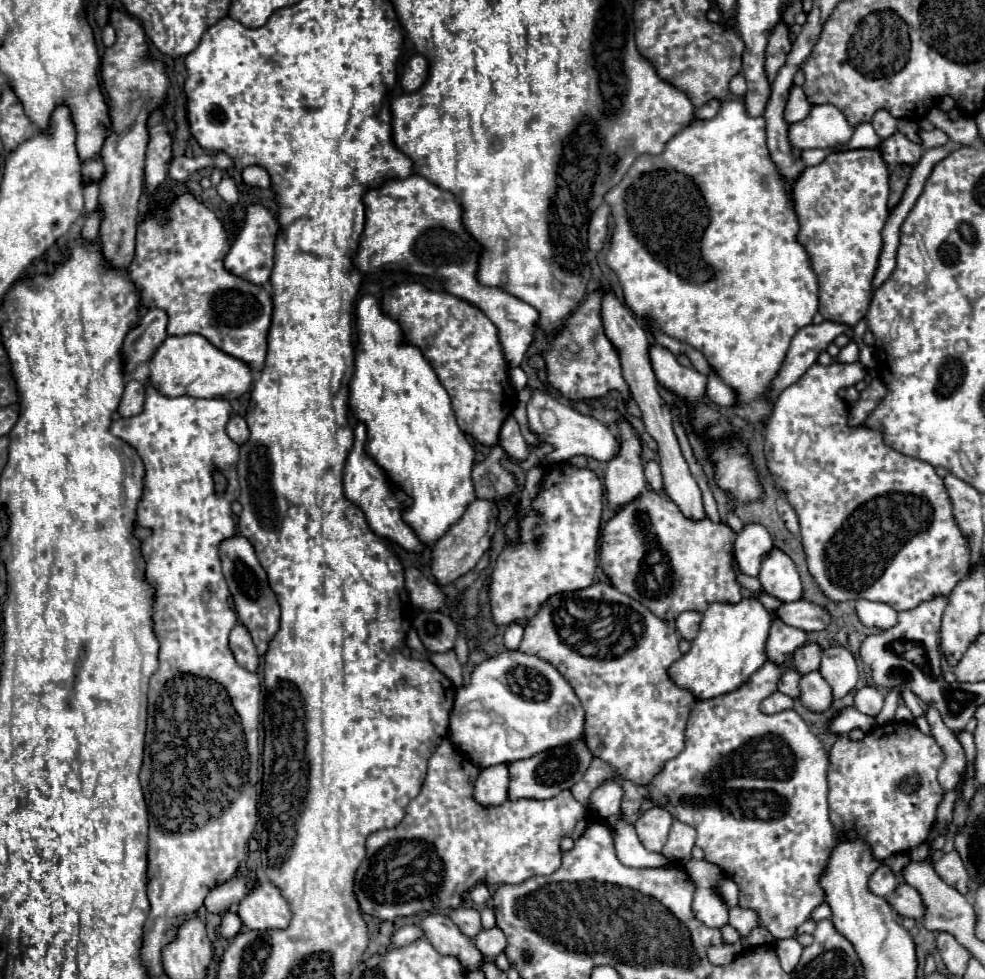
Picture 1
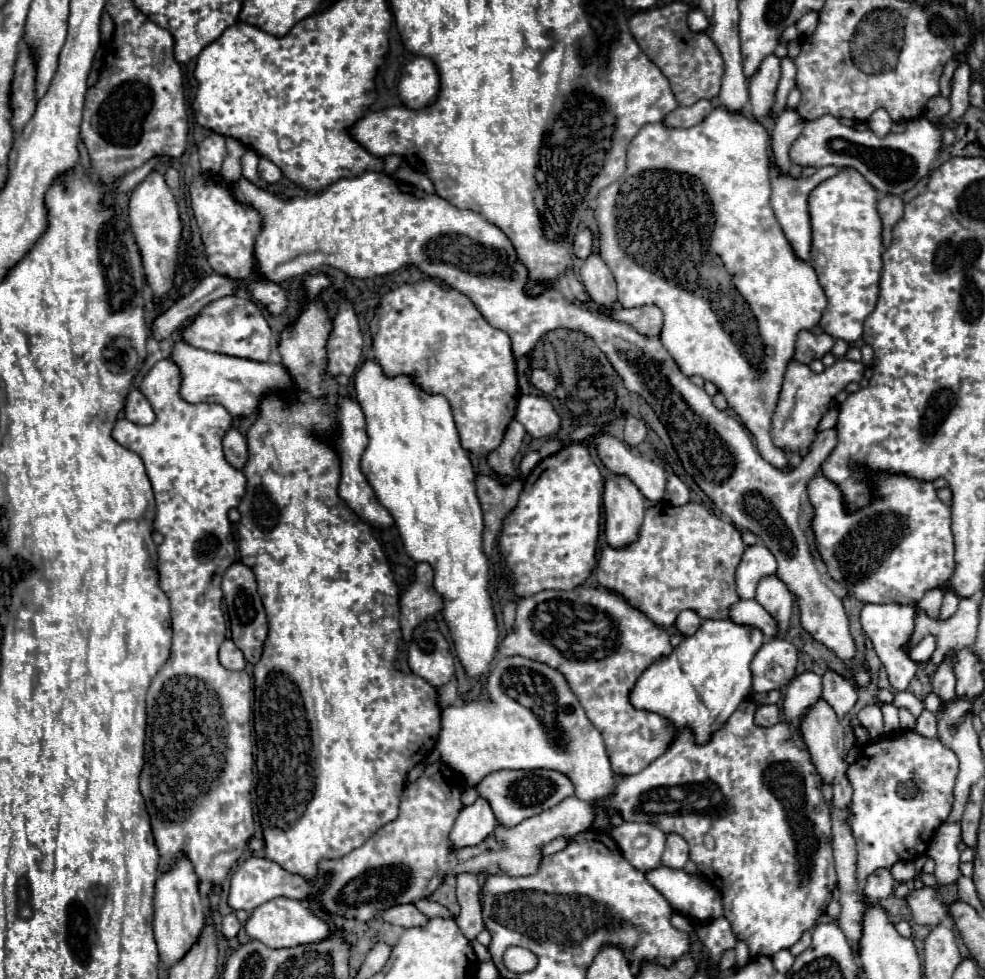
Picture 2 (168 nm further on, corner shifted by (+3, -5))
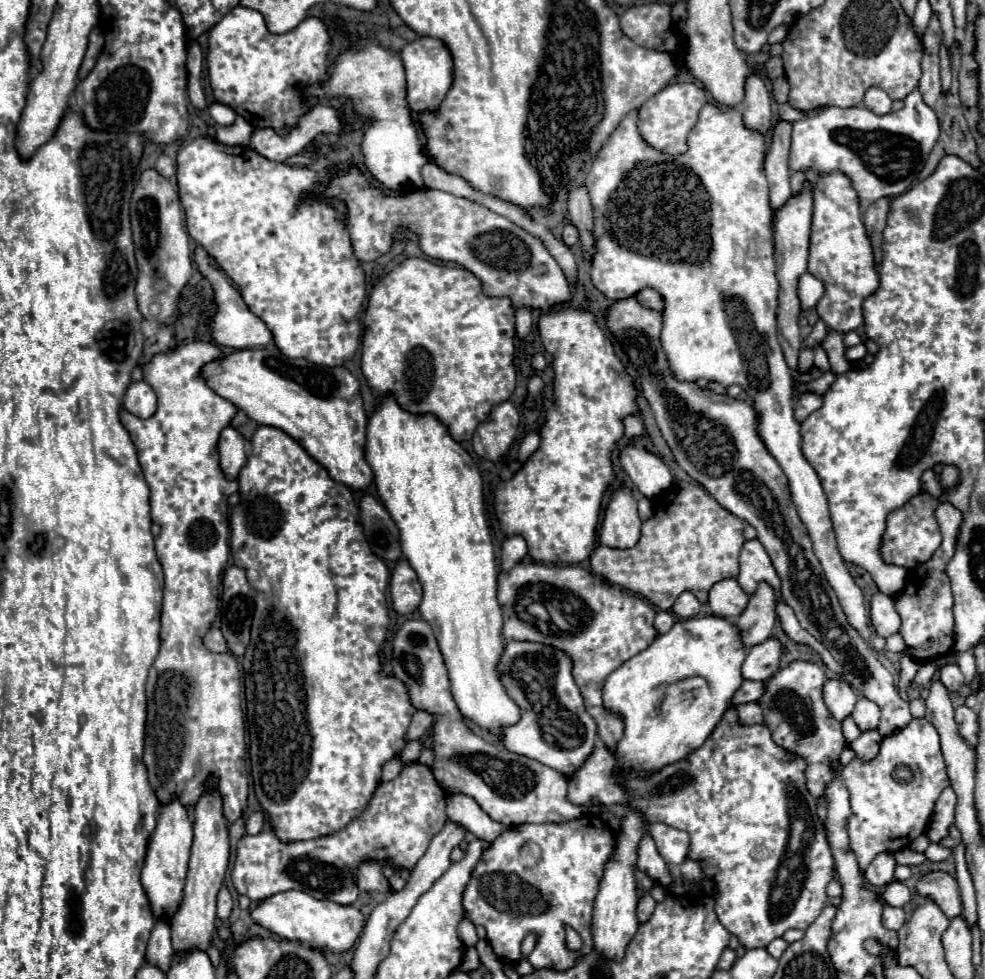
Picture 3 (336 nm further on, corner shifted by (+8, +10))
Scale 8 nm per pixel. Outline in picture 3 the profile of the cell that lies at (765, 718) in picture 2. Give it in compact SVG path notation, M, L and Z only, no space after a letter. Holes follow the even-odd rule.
M747 702L747 704L739 704L737 706L739 718L743 724L761 724L763 716L761 716L761 704L759 702Z

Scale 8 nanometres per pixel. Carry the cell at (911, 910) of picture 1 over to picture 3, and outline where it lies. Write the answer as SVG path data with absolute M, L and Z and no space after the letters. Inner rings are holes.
M943 870L921 876L915 890L917 890L917 894L931 898L943 910L943 914L947 918L957 918L963 910L957 880Z

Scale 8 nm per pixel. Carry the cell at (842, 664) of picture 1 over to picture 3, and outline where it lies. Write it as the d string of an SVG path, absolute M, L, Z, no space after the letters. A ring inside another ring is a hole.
M837 678L825 682L823 698L825 698L825 704L827 704L829 712L839 722L853 712L853 706L859 700L859 696L855 696L855 692L851 690L851 686L845 684L843 680L837 680Z

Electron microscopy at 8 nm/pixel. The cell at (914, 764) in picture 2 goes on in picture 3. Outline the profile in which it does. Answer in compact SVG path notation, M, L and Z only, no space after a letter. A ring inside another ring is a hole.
M925 718L911 720L905 728L885 736L873 760L853 758L841 770L841 776L851 794L853 816L847 830L861 870L865 870L877 854L903 850L921 836L929 826L939 794L949 786L937 730Z

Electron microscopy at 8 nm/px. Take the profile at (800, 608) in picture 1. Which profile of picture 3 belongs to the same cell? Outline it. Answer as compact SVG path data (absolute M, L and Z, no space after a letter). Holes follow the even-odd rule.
M721 580L713 584L709 592L709 606L715 616L735 620L749 604L749 594L737 584L737 580Z

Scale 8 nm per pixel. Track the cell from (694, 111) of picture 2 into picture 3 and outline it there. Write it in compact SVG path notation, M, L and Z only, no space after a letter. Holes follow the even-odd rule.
M673 82L657 92L639 108L639 132L645 142L667 154L683 154L687 150L687 134L695 126L699 110L707 102L705 90L693 82Z

